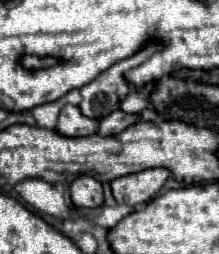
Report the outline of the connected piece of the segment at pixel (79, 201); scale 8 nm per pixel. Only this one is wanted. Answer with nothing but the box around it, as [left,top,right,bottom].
[70,176,104,208]

